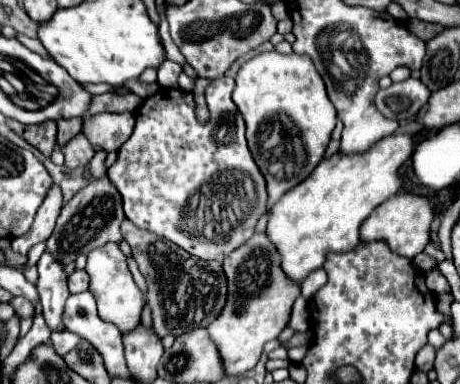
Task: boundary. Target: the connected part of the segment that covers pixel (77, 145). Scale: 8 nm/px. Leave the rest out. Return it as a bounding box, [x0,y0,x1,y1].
[61,133,95,169]

